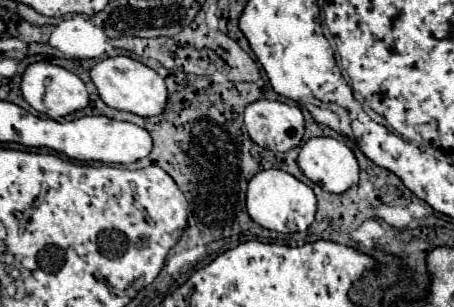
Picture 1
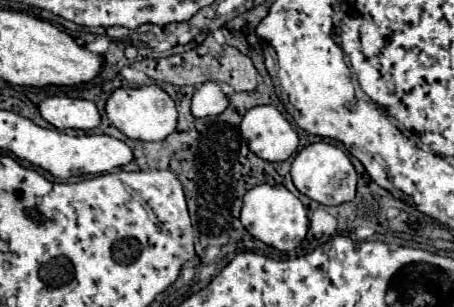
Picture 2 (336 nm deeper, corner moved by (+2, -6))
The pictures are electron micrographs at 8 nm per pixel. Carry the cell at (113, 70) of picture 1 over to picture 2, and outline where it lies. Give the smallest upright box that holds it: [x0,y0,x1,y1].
[105,85,177,141]

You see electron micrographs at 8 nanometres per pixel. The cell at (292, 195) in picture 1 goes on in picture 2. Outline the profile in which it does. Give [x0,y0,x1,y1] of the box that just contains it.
[241,185,307,251]

